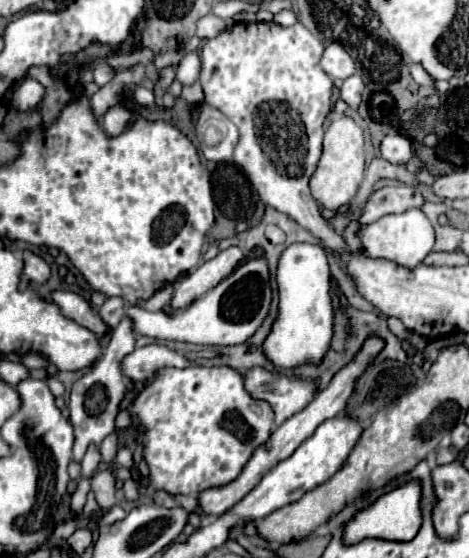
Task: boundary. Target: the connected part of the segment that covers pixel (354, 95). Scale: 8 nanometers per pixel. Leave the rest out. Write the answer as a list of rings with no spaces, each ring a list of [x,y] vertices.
[[[349,76],[347,80],[343,80],[343,84],[341,84],[341,98],[353,110],[357,110],[359,102],[361,102],[361,92],[363,92],[363,80],[359,76]]]

